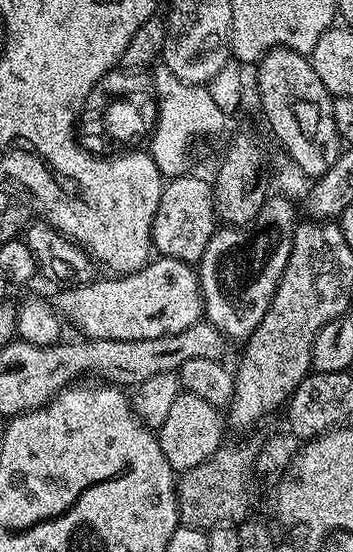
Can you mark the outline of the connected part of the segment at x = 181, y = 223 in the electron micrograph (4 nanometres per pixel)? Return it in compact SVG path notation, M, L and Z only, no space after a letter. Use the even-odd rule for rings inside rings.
M194 173L176 175L164 186L151 230L152 248L164 259L176 259L192 265L198 264L217 230L212 184L198 179Z

